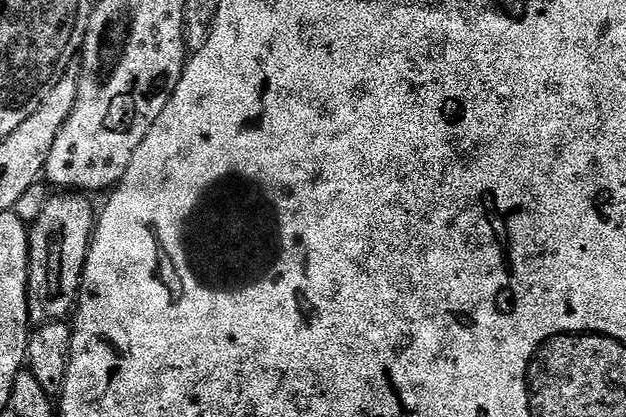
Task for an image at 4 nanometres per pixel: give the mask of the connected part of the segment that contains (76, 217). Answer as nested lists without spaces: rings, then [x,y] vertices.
[[[72,191],[59,195],[41,207],[28,235],[28,319],[37,326],[64,321],[73,312],[82,293],[84,265],[90,260],[94,209],[92,213],[87,196]]]

